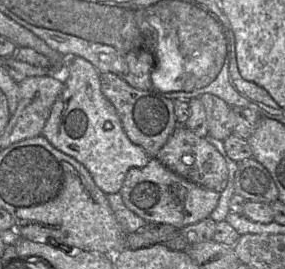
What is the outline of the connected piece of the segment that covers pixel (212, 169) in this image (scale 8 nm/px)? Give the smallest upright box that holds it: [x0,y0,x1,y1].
[156,125,228,193]

